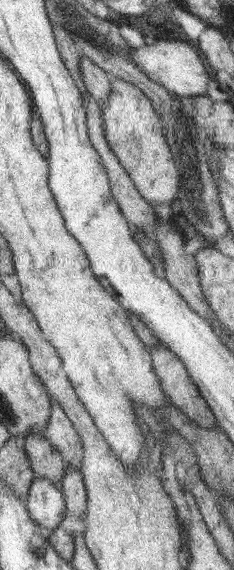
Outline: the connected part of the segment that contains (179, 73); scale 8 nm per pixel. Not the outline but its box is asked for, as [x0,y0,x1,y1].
[131,41,211,97]

